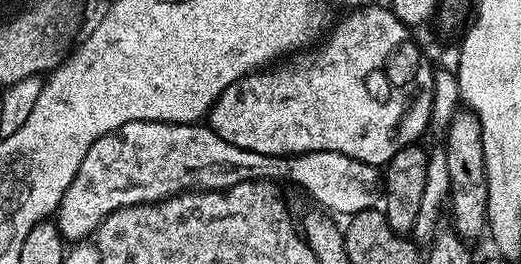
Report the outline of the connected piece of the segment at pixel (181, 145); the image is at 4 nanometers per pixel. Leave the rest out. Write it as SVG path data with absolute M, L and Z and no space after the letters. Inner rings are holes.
M132 120L100 136L100 140L96 140L92 148L88 148L88 156L84 156L80 172L76 172L72 184L68 184L68 192L64 192L58 205L56 211L58 231L67 243L81 243L97 231L109 214L120 208L141 206L143 202L160 202L163 198L171 198L174 194L183 192L227 190L236 184L279 180L278 178L287 178L288 181L295 182L314 201L311 203L317 204L334 216L339 216L338 214L353 216L361 210L371 209L379 201L380 191L383 189L383 175L379 167L364 164L358 158L346 157L341 153L307 151L293 156L272 156L260 152L248 152L248 148L236 148L236 144L228 144L228 140L221 138L206 124Z

